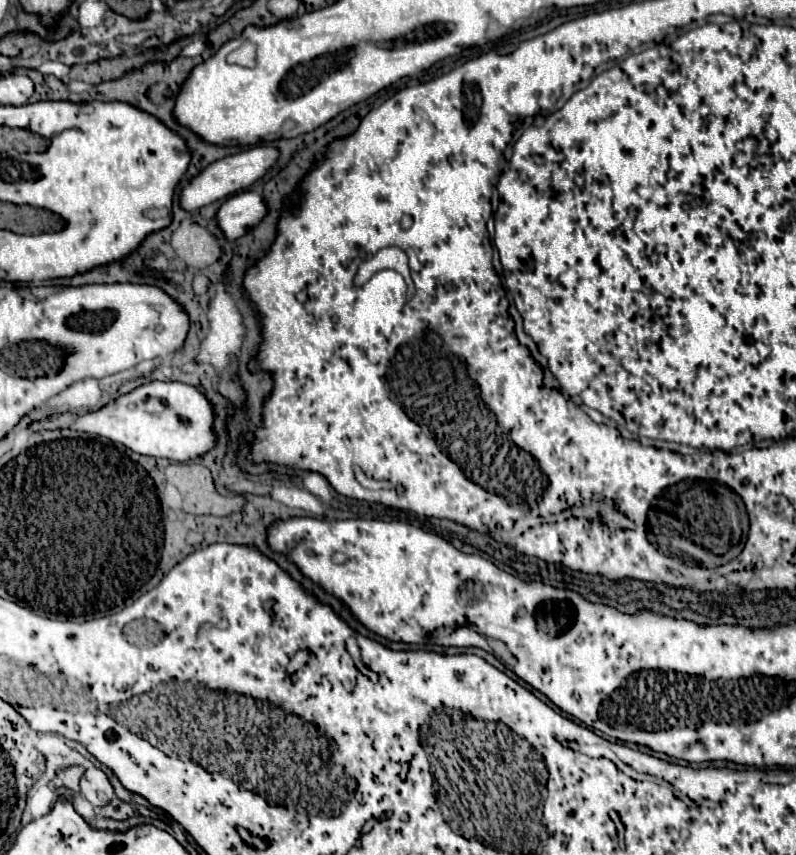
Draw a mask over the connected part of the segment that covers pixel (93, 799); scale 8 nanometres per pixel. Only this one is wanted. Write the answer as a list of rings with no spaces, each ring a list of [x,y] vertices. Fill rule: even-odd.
[[[89,767],[83,773],[83,777],[81,777],[81,793],[85,795],[85,799],[91,805],[107,805],[115,795],[109,777],[97,767]]]

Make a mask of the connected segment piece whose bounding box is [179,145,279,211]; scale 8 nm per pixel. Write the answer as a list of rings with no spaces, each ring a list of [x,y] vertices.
[[[263,145],[263,147],[253,147],[235,155],[229,155],[225,159],[219,159],[215,163],[211,163],[209,167],[205,167],[201,173],[197,173],[181,191],[179,195],[179,207],[183,211],[195,211],[201,209],[213,201],[219,201],[223,197],[229,197],[233,193],[237,193],[239,189],[249,187],[251,183],[255,183],[259,177],[263,177],[267,173],[267,169],[275,163],[277,159],[277,149]]]

